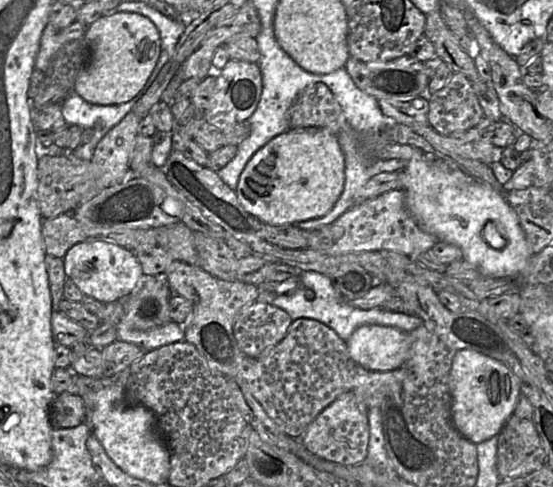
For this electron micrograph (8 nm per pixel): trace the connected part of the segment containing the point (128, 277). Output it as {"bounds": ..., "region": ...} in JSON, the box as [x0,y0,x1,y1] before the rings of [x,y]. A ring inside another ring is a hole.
{"bounds":[63,240,144,303],"region":[[[86,240],[74,245],[63,258],[66,279],[72,280],[85,296],[111,303],[133,293],[144,276],[136,254],[113,241]]]}

